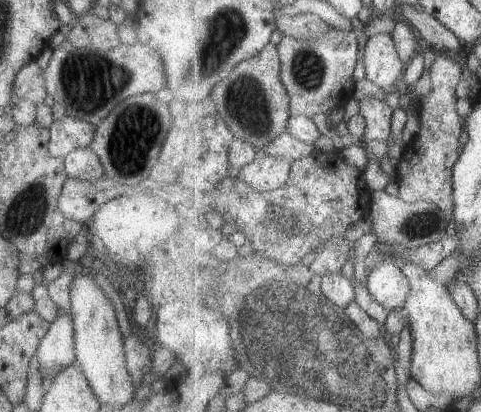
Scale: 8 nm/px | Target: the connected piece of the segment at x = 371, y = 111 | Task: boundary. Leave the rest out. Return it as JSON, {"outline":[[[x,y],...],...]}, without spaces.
{"outline":[[[366,97],[361,105],[361,114],[367,120],[367,133],[363,142],[370,140],[389,141],[393,133],[393,107],[385,100],[379,100],[377,97]]]}

